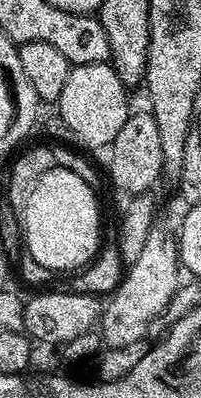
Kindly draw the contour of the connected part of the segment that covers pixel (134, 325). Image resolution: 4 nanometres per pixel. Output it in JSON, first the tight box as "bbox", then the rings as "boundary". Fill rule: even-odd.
{"bbox":[99,227,183,349],"boundary":[[[154,227],[151,235],[147,235],[147,243],[143,246],[143,255],[134,265],[124,270],[121,286],[106,302],[99,321],[99,332],[102,342],[108,349],[125,347],[130,343],[144,340],[148,334],[149,324],[158,316],[164,314],[166,304],[179,288],[177,276],[182,276],[183,266],[179,256],[178,246],[169,238],[169,233],[161,227]],[[133,285],[145,285],[138,291]]]}

